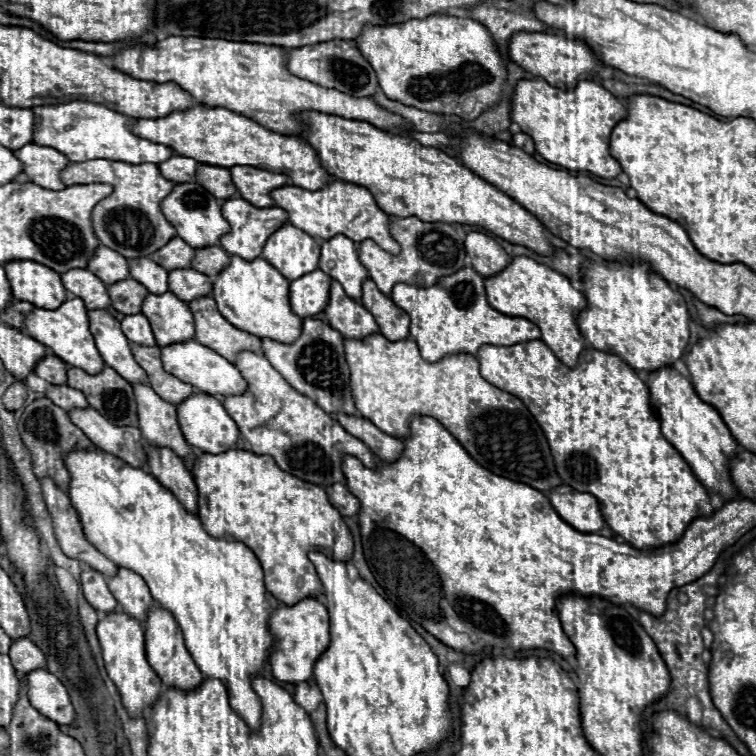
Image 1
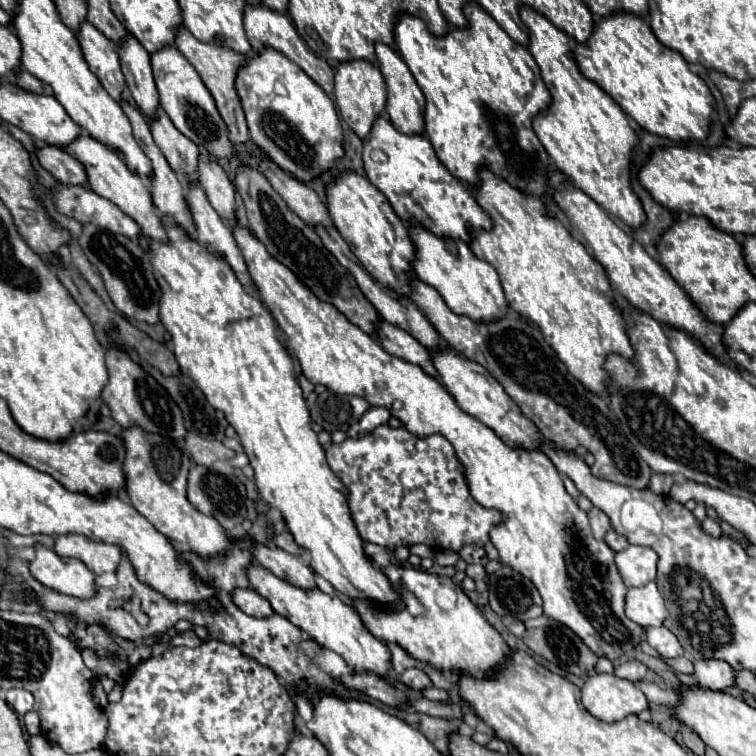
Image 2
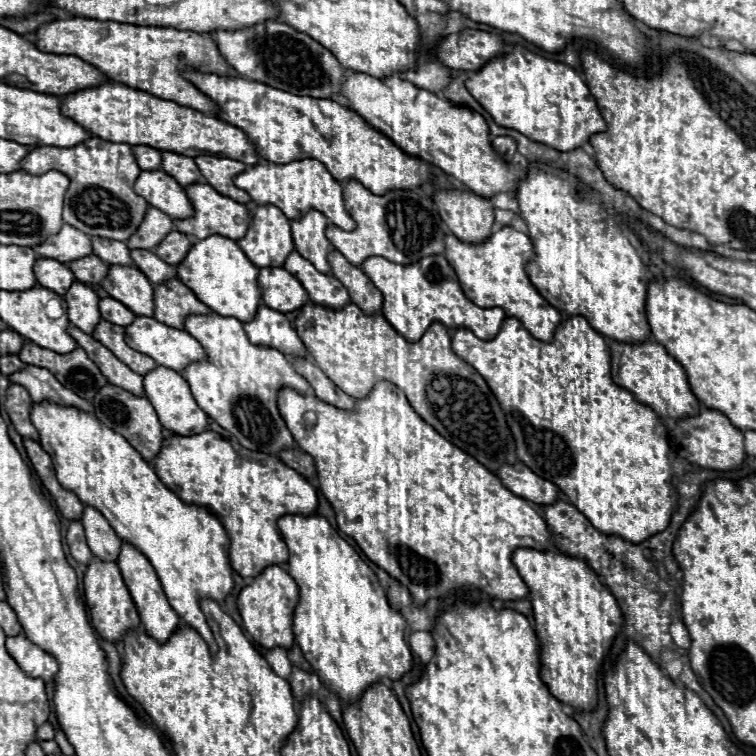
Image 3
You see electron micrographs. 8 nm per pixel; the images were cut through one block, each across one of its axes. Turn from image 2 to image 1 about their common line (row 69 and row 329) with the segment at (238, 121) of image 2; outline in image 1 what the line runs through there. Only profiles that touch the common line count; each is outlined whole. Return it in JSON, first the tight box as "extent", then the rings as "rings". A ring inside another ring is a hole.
{"extent":[188,296,262,362],"rings":[[[210,296],[196,298],[188,302],[188,308],[194,316],[194,340],[216,350],[220,356],[234,362],[236,354],[242,350],[250,352],[262,352],[260,338],[234,328],[230,322],[224,320],[224,316],[216,310],[216,302]]]}

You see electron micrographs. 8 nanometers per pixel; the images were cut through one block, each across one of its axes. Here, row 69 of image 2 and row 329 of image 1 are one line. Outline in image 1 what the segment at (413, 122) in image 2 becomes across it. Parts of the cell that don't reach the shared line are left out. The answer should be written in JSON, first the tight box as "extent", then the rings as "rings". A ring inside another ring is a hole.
{"extent":[362,280,408,342],"rings":[[[364,280],[362,284],[362,306],[376,318],[380,334],[384,334],[388,340],[396,342],[408,338],[408,314],[398,308],[388,296],[384,296],[372,280]]]}

